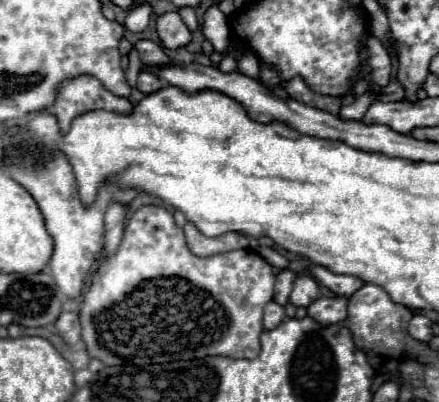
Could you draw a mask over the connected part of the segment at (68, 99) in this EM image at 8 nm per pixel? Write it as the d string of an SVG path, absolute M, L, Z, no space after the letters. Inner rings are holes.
M81 74L63 80L57 86L57 100L47 110L57 116L61 132L69 132L73 116L77 112L89 112L89 108L109 108L109 112L133 112L133 104L127 98L111 94L95 76Z

